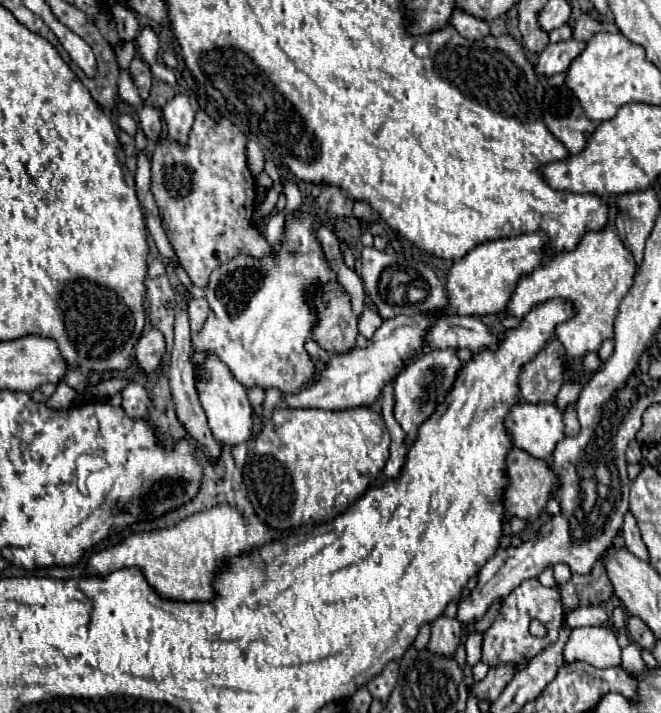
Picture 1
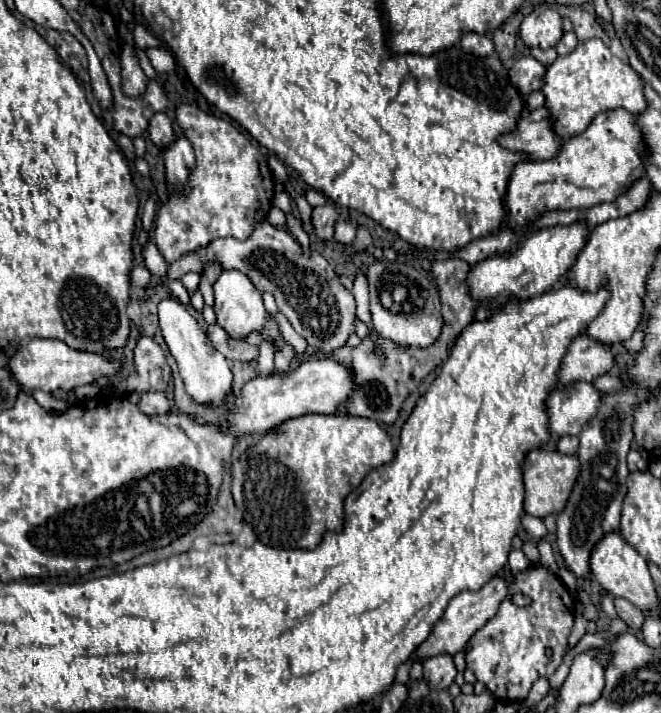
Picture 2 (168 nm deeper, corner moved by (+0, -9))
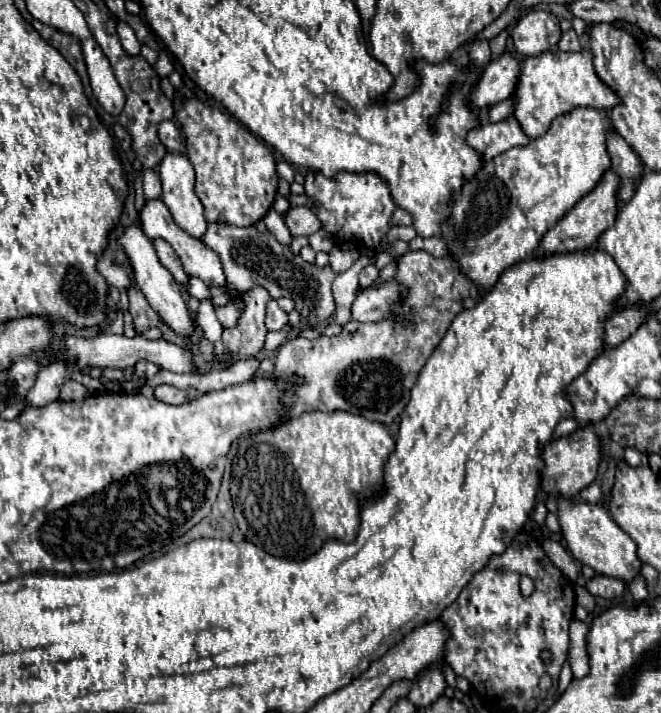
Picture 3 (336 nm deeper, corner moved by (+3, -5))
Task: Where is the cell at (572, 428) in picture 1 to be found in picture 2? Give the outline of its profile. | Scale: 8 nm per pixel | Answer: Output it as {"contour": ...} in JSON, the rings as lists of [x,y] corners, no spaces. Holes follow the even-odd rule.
{"contour":[[[563,435],[557,439],[557,451],[561,453],[567,453],[567,455],[573,455],[577,449],[579,449],[579,439],[573,437],[573,435]]]}

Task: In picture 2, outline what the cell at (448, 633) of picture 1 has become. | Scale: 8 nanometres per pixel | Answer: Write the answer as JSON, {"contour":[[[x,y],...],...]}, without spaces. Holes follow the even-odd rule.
{"contour":[[[449,655],[431,657],[423,663],[423,679],[427,679],[429,687],[435,687],[437,691],[447,689],[455,681],[455,665]]]}

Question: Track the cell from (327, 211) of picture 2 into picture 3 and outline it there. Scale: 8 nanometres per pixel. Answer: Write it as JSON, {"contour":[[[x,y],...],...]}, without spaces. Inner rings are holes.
{"contour":[[[290,207],[286,215],[286,225],[294,237],[300,237],[300,235],[308,237],[320,231],[322,227],[318,215],[310,207]]]}

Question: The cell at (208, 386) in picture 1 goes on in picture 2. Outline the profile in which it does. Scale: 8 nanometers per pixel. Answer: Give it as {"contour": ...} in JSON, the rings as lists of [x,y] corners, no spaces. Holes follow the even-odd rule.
{"contour":[[[163,299],[157,303],[157,311],[159,311],[159,325],[161,325],[161,333],[165,337],[165,343],[171,351],[171,355],[175,357],[181,377],[185,381],[185,389],[187,393],[197,401],[197,403],[213,403],[213,405],[221,405],[231,389],[231,369],[227,359],[213,347],[213,343],[209,341],[205,327],[177,301],[177,299]]]}

